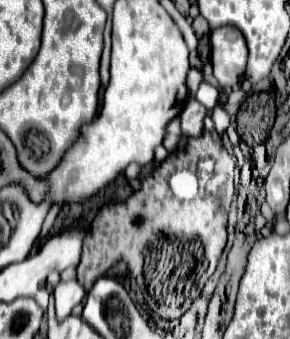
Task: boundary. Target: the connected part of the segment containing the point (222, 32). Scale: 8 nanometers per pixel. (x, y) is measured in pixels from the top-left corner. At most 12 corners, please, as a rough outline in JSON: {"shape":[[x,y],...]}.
{"shape":[[230,25],[210,33],[213,75],[232,88],[234,106],[224,108],[232,122],[246,98],[248,47]]}

